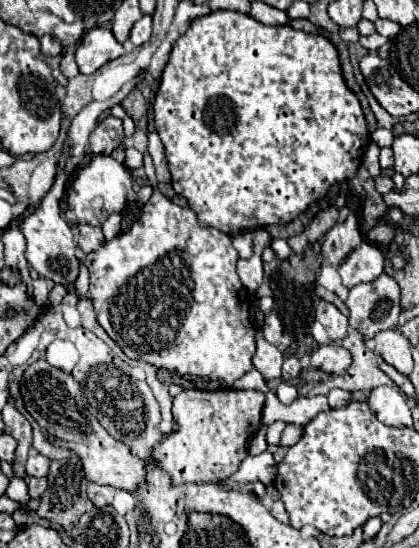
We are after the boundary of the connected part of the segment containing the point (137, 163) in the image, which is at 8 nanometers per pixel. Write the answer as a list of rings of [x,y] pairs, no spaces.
[[[128,147],[126,149],[126,159],[124,159],[124,165],[130,167],[130,169],[138,169],[142,167],[142,153],[134,147]]]

